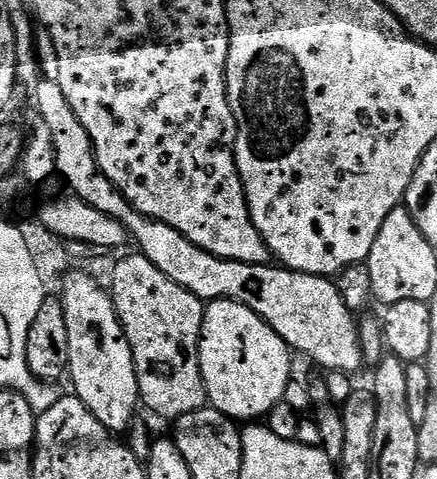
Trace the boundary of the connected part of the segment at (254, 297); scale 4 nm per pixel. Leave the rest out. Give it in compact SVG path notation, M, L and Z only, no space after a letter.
M41 82L35 91L35 103L39 117L46 130L45 136L55 152L55 168L58 176L63 176L70 192L80 197L89 207L117 219L125 227L128 238L138 252L161 275L169 275L177 287L185 287L197 295L204 303L232 301L249 307L267 326L277 331L277 335L296 354L304 353L311 361L316 361L323 371L334 371L355 375L365 365L362 344L359 341L357 317L345 305L336 282L329 277L318 277L308 273L298 273L284 269L275 263L254 265L221 259L201 247L197 247L181 231L169 227L152 217L137 211L130 201L117 191L114 183L101 171L95 158L95 148L89 139L89 131L81 127L80 121L69 107L58 82Z

